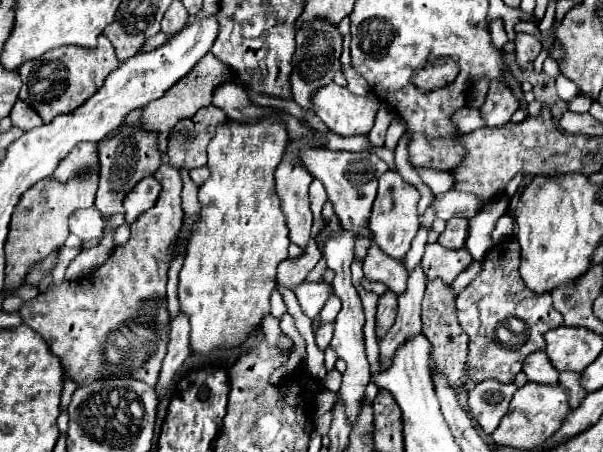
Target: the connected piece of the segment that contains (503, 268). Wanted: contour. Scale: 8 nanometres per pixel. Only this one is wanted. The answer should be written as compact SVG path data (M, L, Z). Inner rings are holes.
M508 239L506 245L502 245L500 253L492 259L492 249L482 261L482 271L470 281L470 285L458 295L458 321L462 329L470 337L470 351L466 359L466 375L472 381L484 381L484 379L498 379L502 383L514 381L514 377L522 371L524 357L534 351L542 351L544 345L544 333L548 329L562 325L562 315L552 307L552 297L548 293L536 295L528 287L524 287L524 281L518 273L520 265L520 245L516 239ZM508 317L518 317L528 325L528 341L516 349L504 347L496 339L496 329L502 325Z

